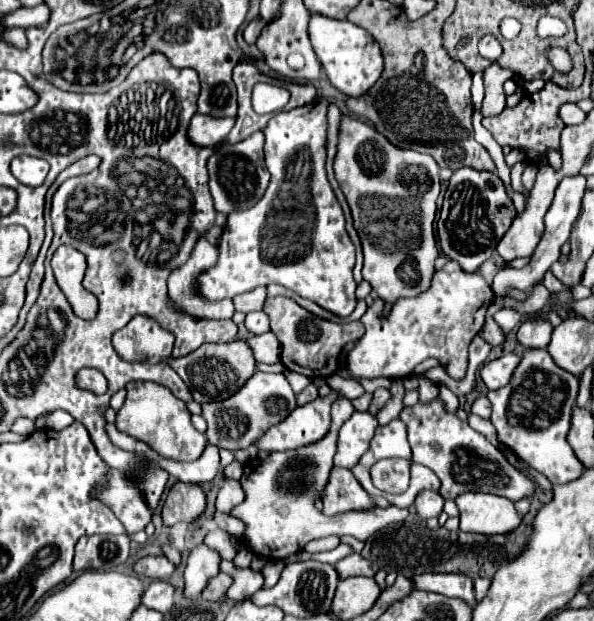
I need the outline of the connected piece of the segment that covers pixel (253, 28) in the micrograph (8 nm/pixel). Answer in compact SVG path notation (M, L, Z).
M256 18L257 20L251 21L246 28L243 30L244 37L251 37L254 41L257 40L259 33L262 32L263 28L267 25L267 22L261 18Z

